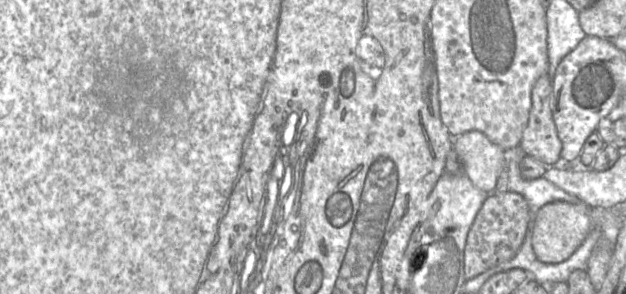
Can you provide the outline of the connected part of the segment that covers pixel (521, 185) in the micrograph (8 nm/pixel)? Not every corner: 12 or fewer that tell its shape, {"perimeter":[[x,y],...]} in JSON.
{"perimeter":[[518,149],[506,152],[508,190],[521,194],[533,215],[554,201],[584,204],[543,176],[522,178]]}

